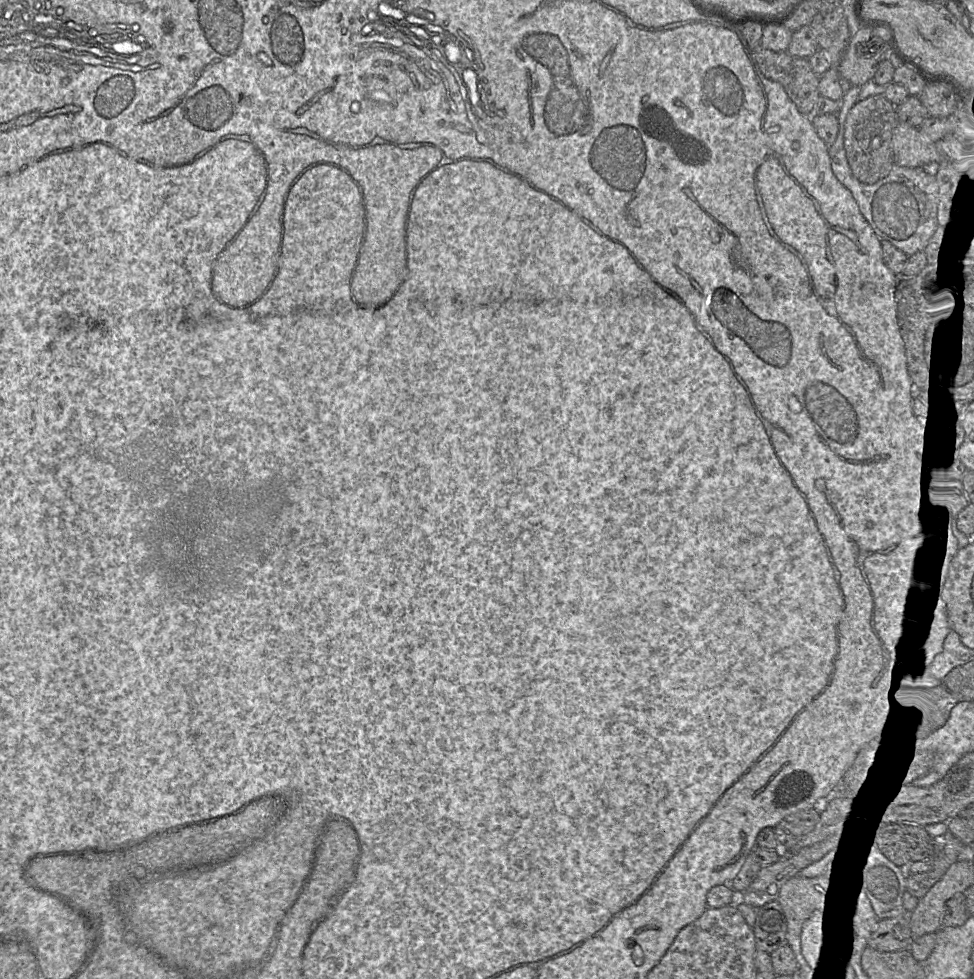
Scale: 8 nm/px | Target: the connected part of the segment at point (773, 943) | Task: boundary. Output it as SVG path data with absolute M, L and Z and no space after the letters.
M778 899L759 907L753 926L757 950L772 953L787 945L787 918Z

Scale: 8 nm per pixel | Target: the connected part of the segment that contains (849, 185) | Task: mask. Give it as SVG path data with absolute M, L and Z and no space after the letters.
M852 86L840 101L837 112L838 134L828 148L833 174L856 200L859 210L880 241L890 242L908 257L924 251L939 224L941 188L936 176L927 174L922 167L894 165L890 173L875 184L860 182L853 174L844 149L844 124L850 109L856 104L861 87Z

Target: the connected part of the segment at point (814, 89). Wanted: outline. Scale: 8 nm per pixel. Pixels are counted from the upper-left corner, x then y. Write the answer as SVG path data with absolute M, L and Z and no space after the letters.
M761 46L751 48L760 72L769 80L781 84L800 114L812 117L812 110L820 96L819 77L811 69L808 59L793 57L785 52L773 52Z

